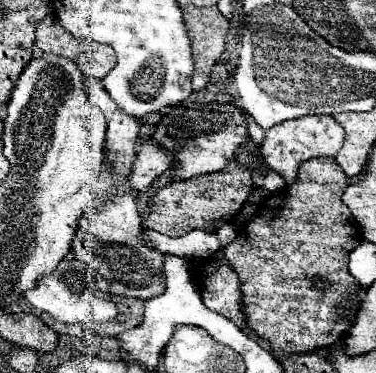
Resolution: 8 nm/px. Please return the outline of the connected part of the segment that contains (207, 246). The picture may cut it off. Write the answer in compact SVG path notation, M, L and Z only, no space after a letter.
M144 230L142 238L146 238L148 246L154 246L158 252L180 258L208 258L220 248L218 234L208 234L206 230L192 230L178 238L166 238L156 230Z

